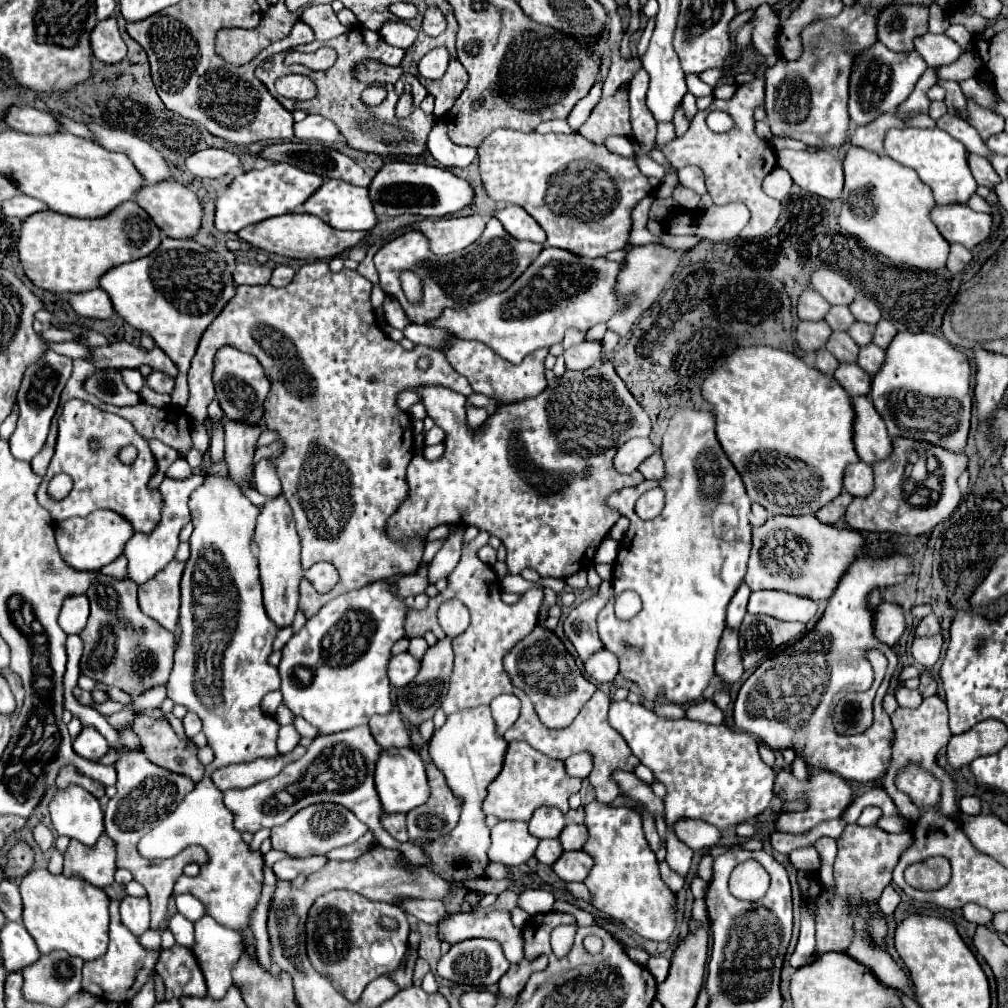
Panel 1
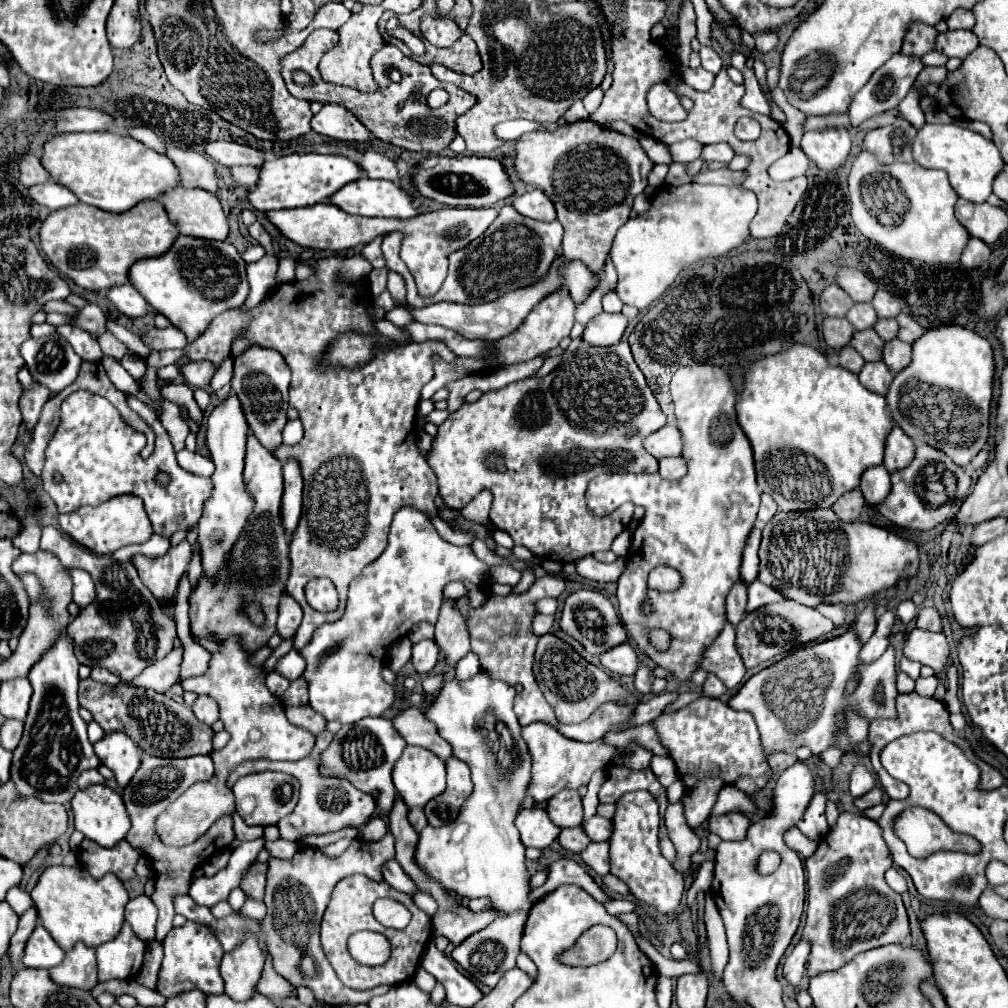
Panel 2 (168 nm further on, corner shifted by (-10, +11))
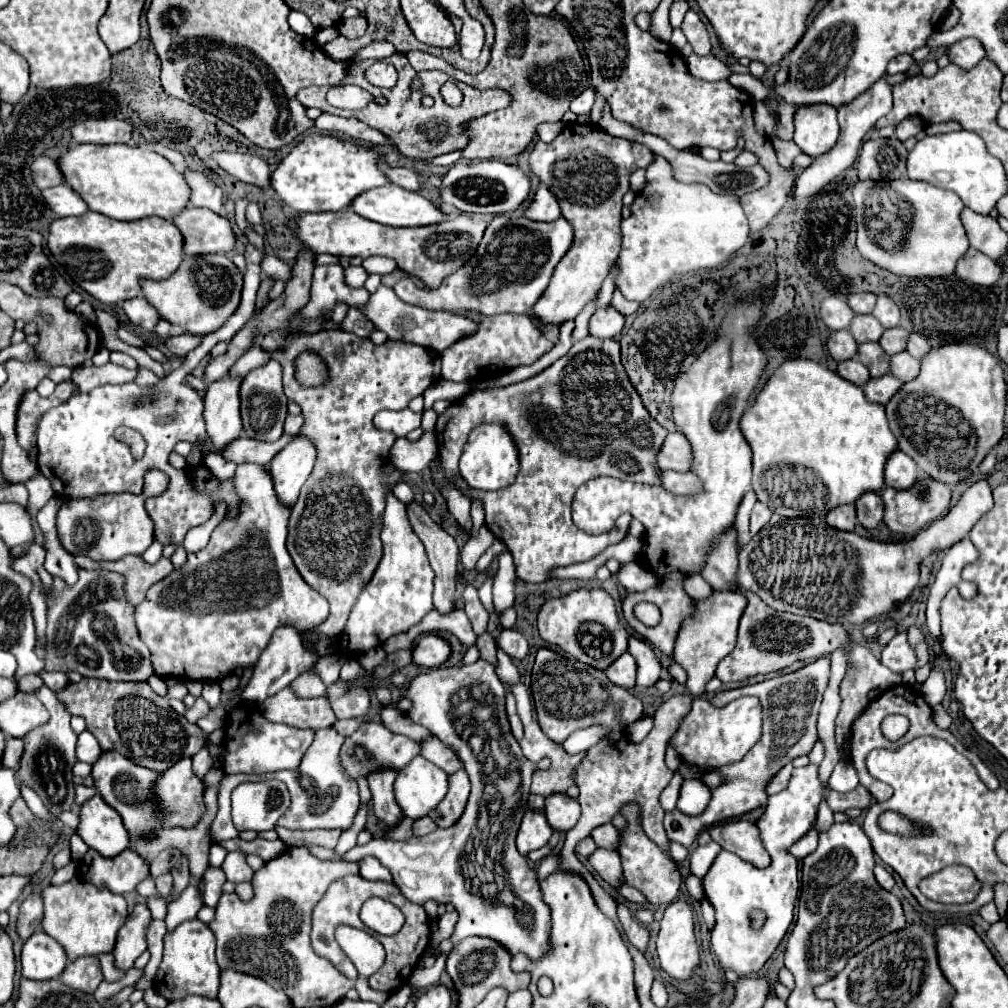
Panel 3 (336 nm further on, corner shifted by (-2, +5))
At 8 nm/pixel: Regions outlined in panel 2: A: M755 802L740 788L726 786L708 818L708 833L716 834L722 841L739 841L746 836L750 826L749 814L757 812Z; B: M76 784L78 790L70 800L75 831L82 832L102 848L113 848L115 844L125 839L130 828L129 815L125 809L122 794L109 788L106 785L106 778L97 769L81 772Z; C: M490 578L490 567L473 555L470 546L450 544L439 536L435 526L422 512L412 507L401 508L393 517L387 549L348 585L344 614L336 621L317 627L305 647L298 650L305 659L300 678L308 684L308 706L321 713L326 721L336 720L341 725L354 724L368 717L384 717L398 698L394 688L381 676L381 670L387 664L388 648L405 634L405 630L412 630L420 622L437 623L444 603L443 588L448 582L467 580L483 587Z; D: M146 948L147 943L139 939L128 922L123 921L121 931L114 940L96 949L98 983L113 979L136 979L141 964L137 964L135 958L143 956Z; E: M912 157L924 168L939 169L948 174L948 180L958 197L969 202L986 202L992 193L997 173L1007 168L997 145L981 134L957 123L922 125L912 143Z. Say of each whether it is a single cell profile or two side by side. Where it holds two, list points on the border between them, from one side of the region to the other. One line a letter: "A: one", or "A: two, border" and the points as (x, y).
A: two, border (710, 815), (731, 811), (741, 811), (747, 815)
B: two, border (105, 783), (91, 783), (86, 787), (78, 789)
C: one
D: one
E: one

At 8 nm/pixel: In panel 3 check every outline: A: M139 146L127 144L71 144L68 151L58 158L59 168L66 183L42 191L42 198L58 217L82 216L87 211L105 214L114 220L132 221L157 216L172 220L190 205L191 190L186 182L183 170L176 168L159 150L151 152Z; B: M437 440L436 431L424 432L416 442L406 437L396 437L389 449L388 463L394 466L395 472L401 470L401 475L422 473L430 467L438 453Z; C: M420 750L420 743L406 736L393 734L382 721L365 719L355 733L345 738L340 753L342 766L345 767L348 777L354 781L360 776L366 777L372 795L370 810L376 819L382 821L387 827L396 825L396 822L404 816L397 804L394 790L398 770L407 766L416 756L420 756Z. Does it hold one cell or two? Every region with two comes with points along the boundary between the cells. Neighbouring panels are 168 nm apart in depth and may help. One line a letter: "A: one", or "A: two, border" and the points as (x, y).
A: two, border (66, 183), (78, 193), (89, 210)
B: one
C: two, border (397, 771), (394, 768), (382, 767), (375, 769), (367, 777)

